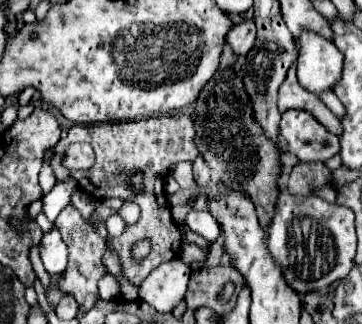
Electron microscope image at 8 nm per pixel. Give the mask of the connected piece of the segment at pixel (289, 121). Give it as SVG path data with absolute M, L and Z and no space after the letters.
M289 110L281 116L279 138L285 140L285 150L301 162L325 162L339 152L339 138L331 134L307 110Z

